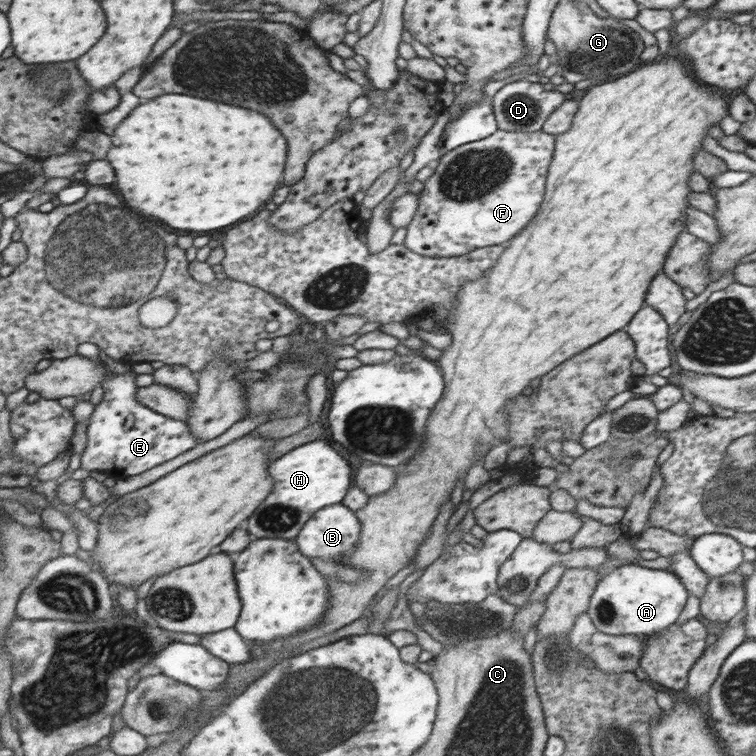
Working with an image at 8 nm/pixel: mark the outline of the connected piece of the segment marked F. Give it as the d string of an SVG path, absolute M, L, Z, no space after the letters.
M496 129L493 134L457 145L441 154L433 174L417 194L418 205L405 226L404 245L415 254L427 258L453 258L493 244L501 244L521 232L535 216L541 198L547 166L554 149L554 135L535 132L507 132Z

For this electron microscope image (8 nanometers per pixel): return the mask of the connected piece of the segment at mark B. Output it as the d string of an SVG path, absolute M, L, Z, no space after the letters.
M335 504L319 509L318 513L313 514L293 541L297 543L302 555L308 559L320 558L320 560L337 562L356 548L359 541L359 530L361 530L361 523L354 512L342 504Z

